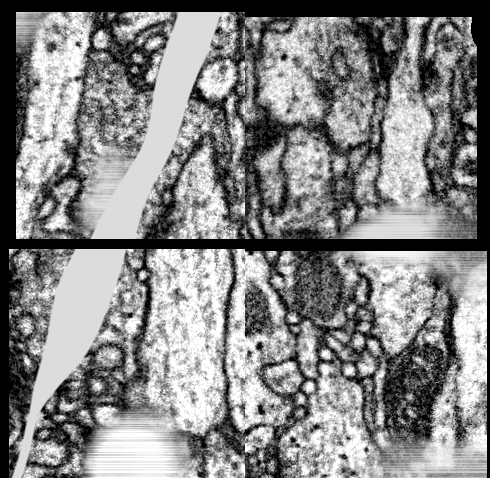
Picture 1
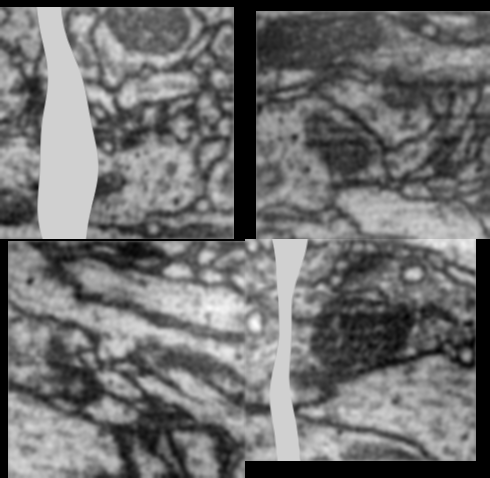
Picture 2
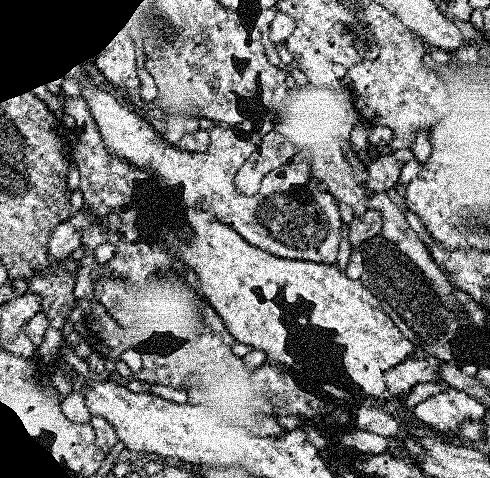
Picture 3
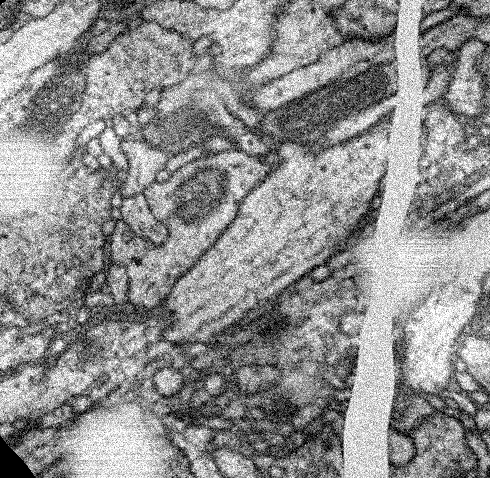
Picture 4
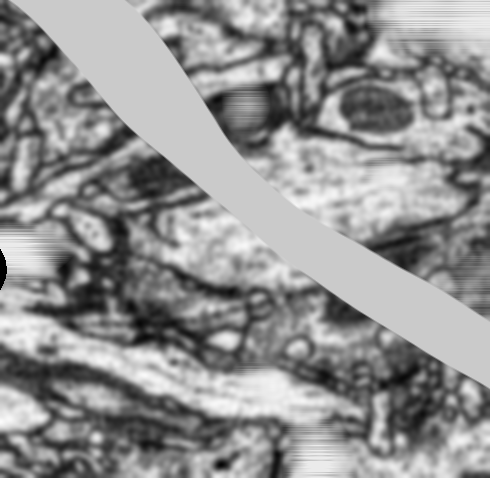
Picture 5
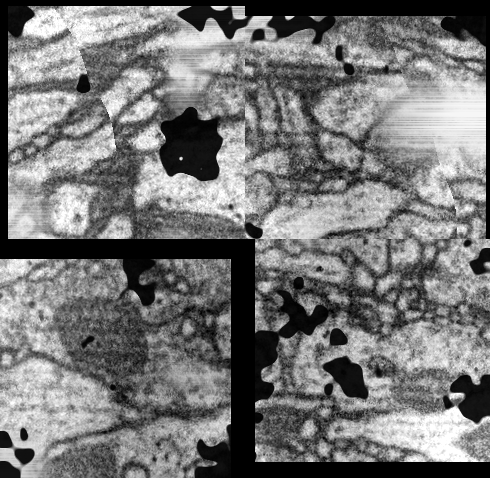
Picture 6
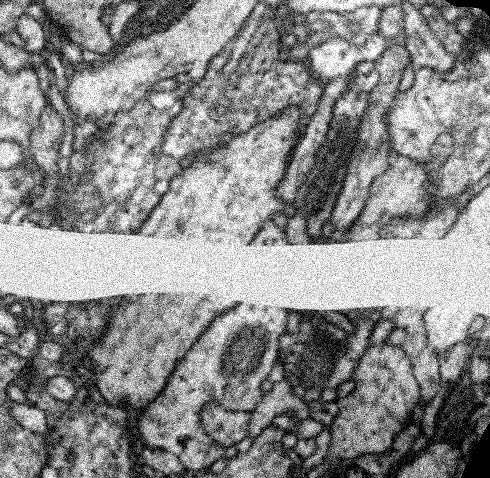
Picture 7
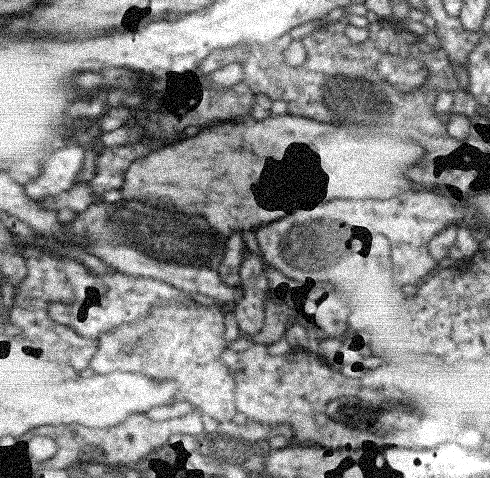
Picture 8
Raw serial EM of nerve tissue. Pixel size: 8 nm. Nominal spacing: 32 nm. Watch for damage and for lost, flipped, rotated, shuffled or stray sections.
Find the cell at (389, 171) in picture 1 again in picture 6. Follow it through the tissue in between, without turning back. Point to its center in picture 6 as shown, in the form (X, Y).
(301, 220)

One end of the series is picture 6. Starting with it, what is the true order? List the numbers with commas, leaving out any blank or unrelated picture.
6, 2, 3, 8, 5, 4, 7, 1

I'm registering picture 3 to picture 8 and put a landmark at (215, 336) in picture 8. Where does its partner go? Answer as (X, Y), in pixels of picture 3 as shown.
(423, 181)

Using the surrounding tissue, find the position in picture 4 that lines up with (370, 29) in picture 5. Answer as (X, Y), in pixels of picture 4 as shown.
(144, 132)

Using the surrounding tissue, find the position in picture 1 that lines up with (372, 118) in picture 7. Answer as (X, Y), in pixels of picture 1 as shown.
(250, 106)

